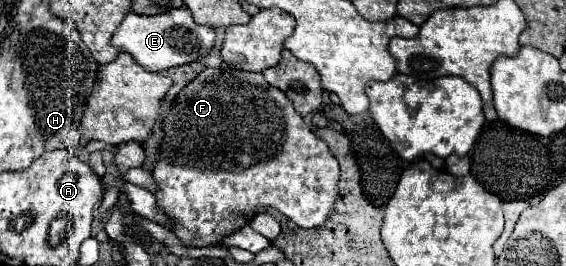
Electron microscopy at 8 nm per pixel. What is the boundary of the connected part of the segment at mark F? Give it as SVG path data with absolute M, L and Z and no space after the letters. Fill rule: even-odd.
M206 68L200 76L196 76L178 96L172 112L168 114L166 122L164 122L164 142L162 142L162 156L158 160L158 166L154 168L154 180L158 182L160 190L154 192L158 198L160 208L172 218L172 226L168 226L172 232L176 232L176 236L190 246L212 246L212 244L220 244L224 236L232 234L234 230L240 230L242 226L246 226L252 216L254 216L254 208L274 208L280 214L284 214L286 218L290 218L292 222L296 222L300 228L314 228L320 226L322 222L326 222L326 218L330 216L330 210L334 210L334 198L338 196L336 190L336 182L340 178L340 168L336 158L332 156L332 152L328 150L328 144L322 142L320 138L314 136L312 128L308 128L302 120L300 114L296 114L292 102L286 98L286 94L282 94L282 90L270 86L262 74L256 72L242 72L242 70L234 70L234 68Z

